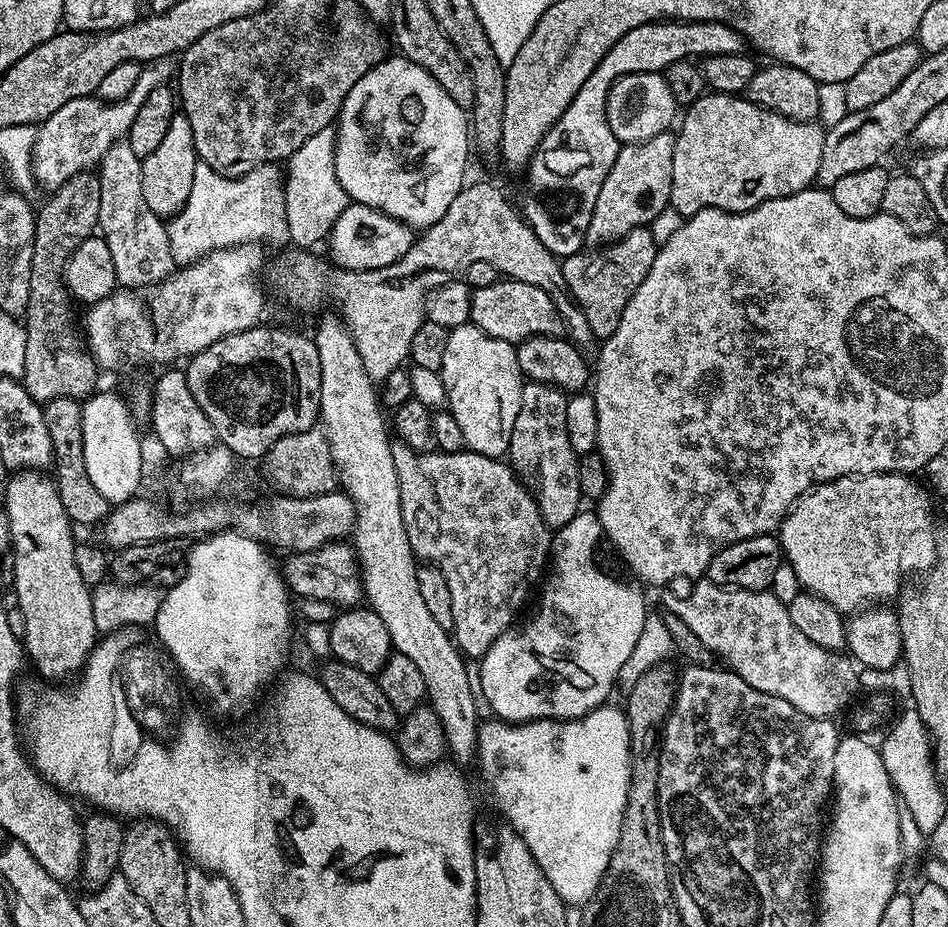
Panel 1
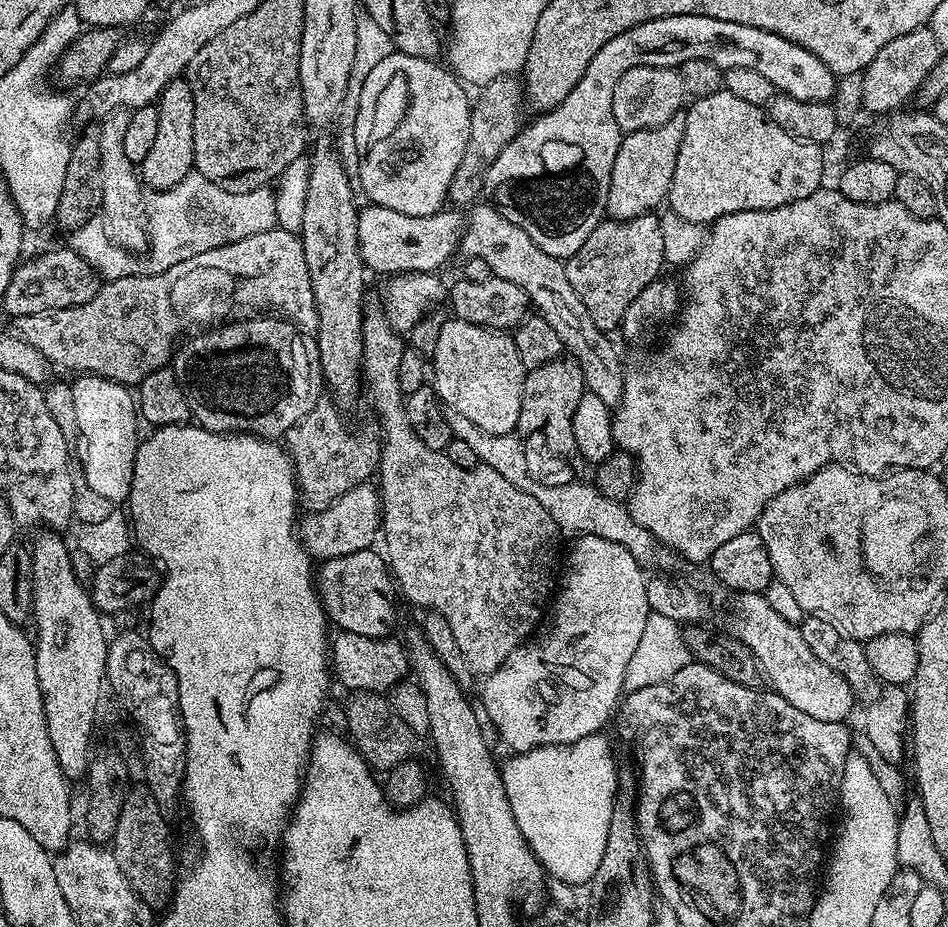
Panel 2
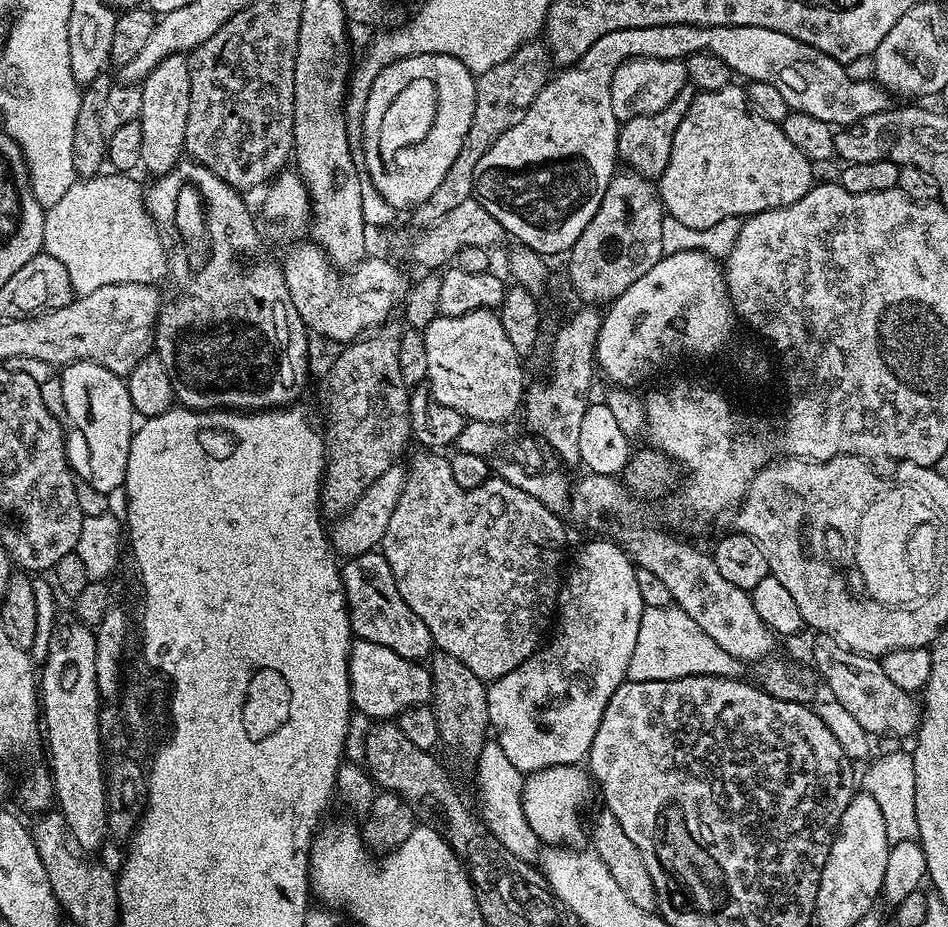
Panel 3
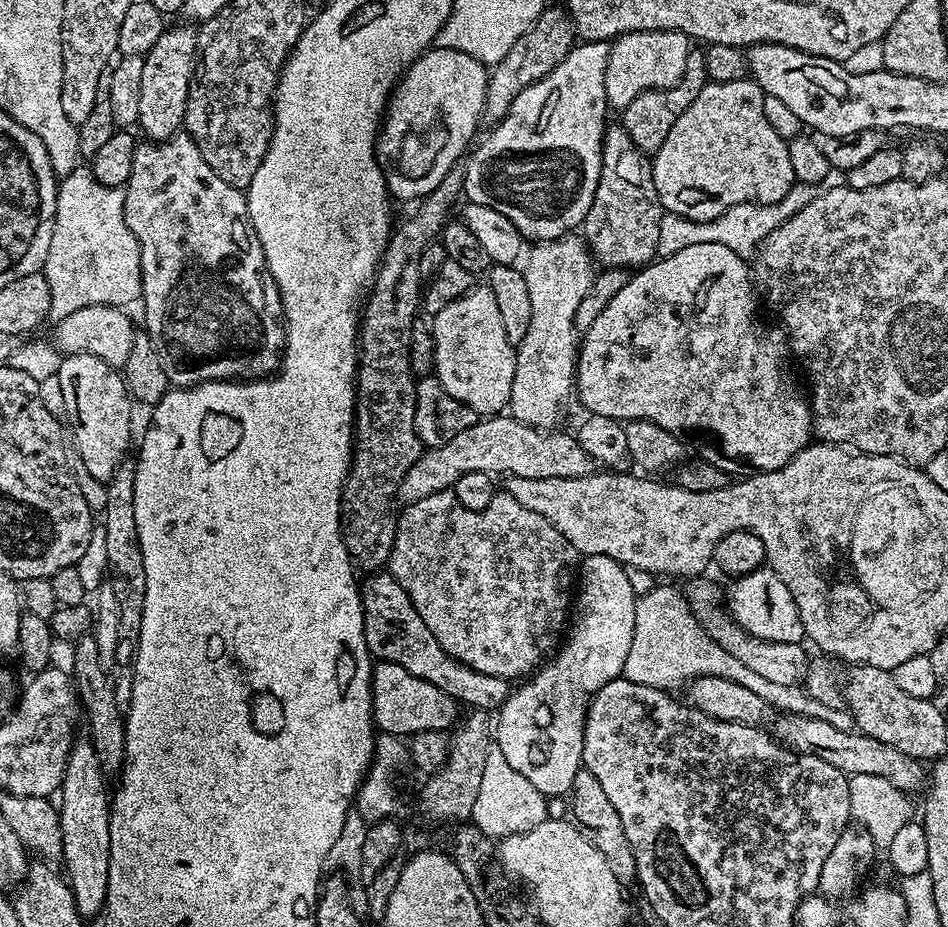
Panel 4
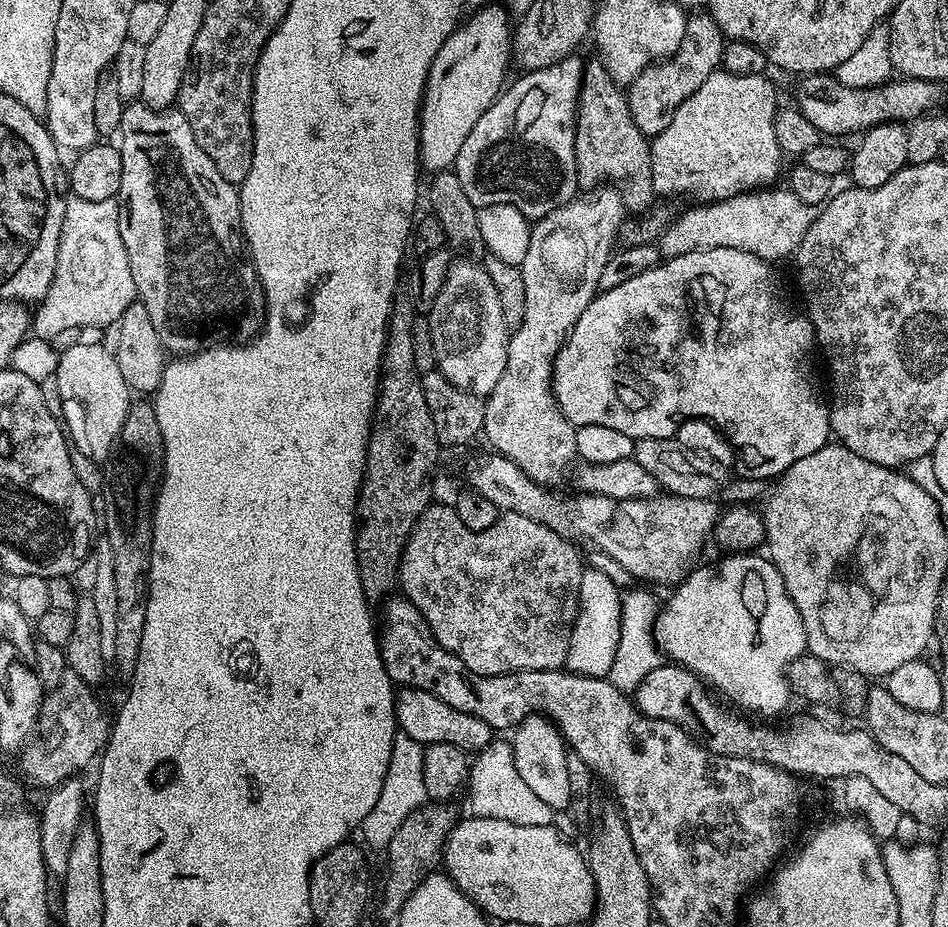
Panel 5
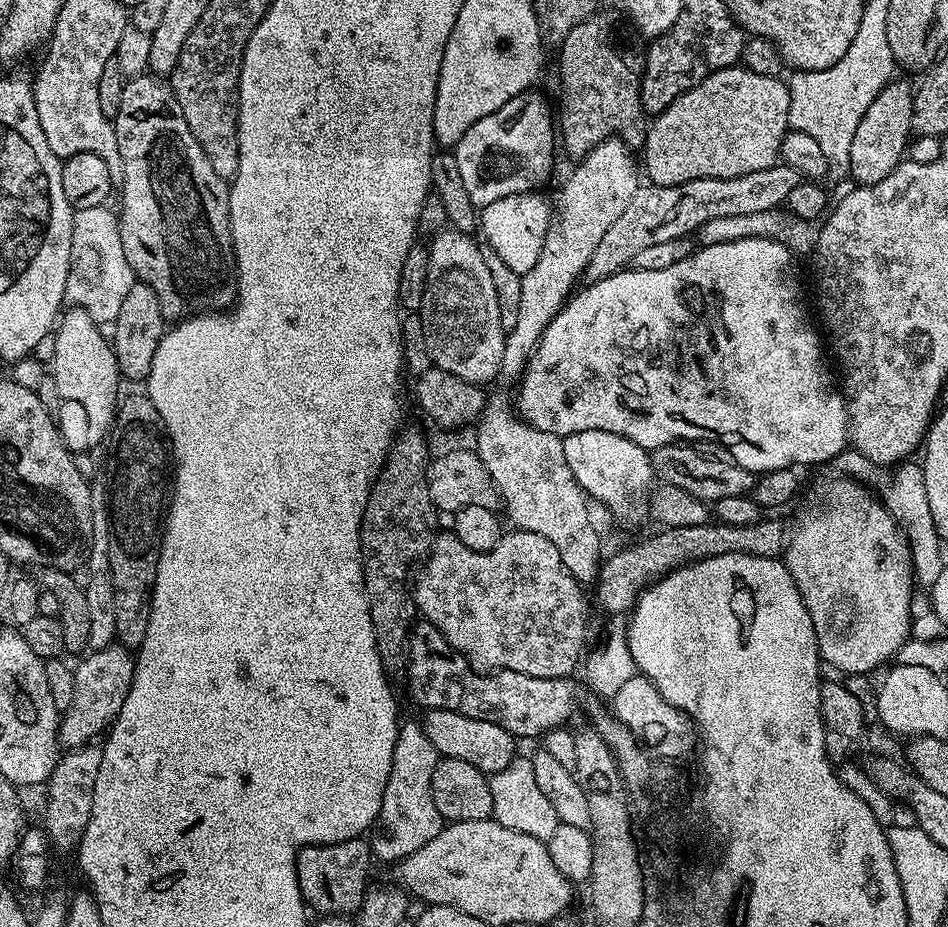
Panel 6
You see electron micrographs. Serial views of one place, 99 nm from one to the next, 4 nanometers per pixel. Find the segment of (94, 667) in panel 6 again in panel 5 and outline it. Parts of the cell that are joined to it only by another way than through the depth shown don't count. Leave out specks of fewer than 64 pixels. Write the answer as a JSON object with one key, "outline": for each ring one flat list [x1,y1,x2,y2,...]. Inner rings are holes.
{"outline":[[71,670,64,673,64,681,58,687,47,689,44,701,40,703,38,735,29,739,19,753,25,781,28,779,43,790,54,789,79,777,79,772,103,753,110,735,110,716,104,713,99,698,92,692,95,692,93,685,78,678]]}

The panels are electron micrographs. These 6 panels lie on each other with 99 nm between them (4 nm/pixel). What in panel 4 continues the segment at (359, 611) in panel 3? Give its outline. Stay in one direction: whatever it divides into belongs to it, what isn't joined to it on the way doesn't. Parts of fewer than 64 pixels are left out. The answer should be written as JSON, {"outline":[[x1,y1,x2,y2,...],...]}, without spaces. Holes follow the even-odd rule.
{"outline":[[377,570,367,577,368,581,360,584,360,597,364,611,364,633,366,646,377,661,385,660,402,666,402,670,410,670,414,678,423,678,430,686,438,686,450,698,461,705,469,704,469,709,496,710,504,703,510,691,509,681,498,678,494,674,476,672,460,660,456,660,430,634,430,626,422,622,422,614,414,610,406,590,392,577,387,570]]}

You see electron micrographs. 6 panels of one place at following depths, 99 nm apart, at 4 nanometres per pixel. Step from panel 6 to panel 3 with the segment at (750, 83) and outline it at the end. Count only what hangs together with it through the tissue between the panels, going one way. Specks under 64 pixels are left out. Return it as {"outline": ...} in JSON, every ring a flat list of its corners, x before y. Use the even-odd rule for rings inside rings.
{"outline":[[736,87,697,91,690,102,690,110,686,110,686,118,678,122,670,162,658,177,658,187,665,213,678,218,685,226,708,228,731,216,747,218,766,210,790,206,814,186,813,161,786,138,779,123,768,121,752,107,743,87]]}

